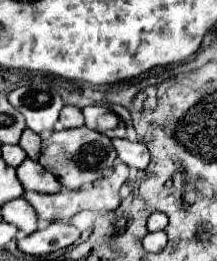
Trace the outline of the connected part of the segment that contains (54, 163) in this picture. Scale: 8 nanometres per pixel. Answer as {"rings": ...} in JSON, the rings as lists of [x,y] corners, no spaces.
{"rings":[[[82,126],[82,128],[52,132],[48,138],[44,138],[42,156],[38,162],[48,172],[52,172],[64,188],[80,188],[88,182],[98,180],[102,176],[102,170],[110,168],[114,164],[114,160],[116,160],[116,150],[114,150],[110,138]]]}

